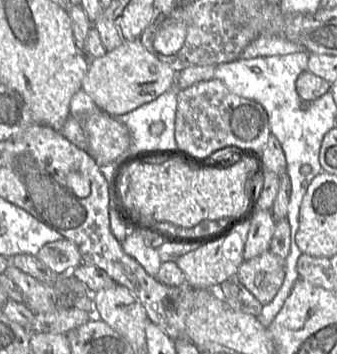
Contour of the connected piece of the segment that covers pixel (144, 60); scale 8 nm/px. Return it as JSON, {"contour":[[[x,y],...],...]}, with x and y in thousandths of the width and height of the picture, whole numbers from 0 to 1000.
{"contour":[[[409,113],[365,121],[312,155],[267,167],[243,251],[282,294],[332,328],[383,319],[466,280],[522,237],[522,203],[504,184],[448,153]]]}

